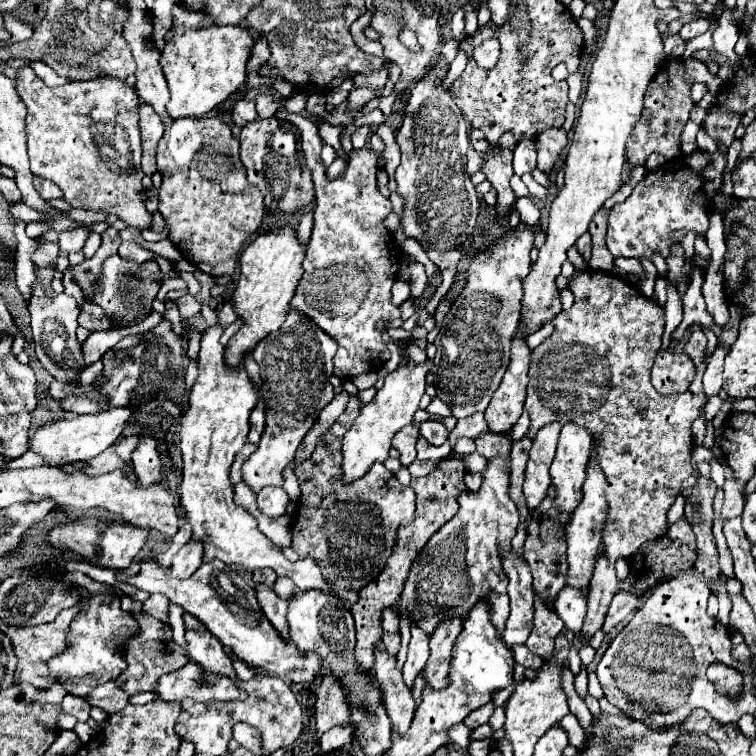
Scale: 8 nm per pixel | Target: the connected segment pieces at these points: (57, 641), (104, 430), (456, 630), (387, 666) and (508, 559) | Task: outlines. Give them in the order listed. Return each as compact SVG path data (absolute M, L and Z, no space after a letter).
M69 607L63 609L55 621L45 623L45 625L37 625L37 627L29 627L29 629L17 629L17 627L9 627L9 625L1 625L3 633L13 641L13 651L17 655L17 671L15 671L15 679L19 681L27 681L31 685L35 685L37 689L47 689L53 681L47 673L47 665L45 661L53 655L59 655L61 649L65 649L65 635L69 631L69 623L73 621L77 613L77 607Z
M117 407L117 409L93 413L93 415L79 415L71 421L57 421L57 423L39 427L35 431L35 435L31 437L29 449L35 451L37 455L41 455L49 467L61 467L65 463L93 459L99 453L103 453L109 445L113 445L117 441L117 437L121 437L127 419L133 413L137 413L137 411L131 407Z
M445 619L437 627L437 631L431 635L429 647L431 655L423 669L423 679L431 689L445 689L449 685L449 663L451 663L451 649L455 645L457 635L461 633L461 621L459 619Z
M377 641L373 651L375 651L375 663L373 663L371 673L375 675L375 683L383 691L385 709L387 709L397 733L405 733L405 729L409 729L411 719L413 719L411 689L405 687L401 671L395 667L397 659L387 655L381 641Z
M515 551L503 555L503 565L509 577L507 591L511 599L511 615L503 631L503 641L511 649L515 645L525 645L533 629L533 589L529 565L525 565Z

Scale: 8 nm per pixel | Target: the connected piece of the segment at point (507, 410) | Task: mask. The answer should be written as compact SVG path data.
M517 333L511 345L509 367L485 411L489 431L505 435L521 417L523 403L525 403L525 389L529 383L529 377L527 377L529 359L531 359L531 351L525 345L525 339L521 337L521 333Z

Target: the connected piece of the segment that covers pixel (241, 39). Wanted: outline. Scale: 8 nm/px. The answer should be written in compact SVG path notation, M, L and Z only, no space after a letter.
M179 3L175 5L171 19L173 19L173 25L171 25L173 37L167 41L165 49L161 51L161 59L159 59L159 65L165 73L165 79L167 79L169 91L171 91L171 101L167 103L167 113L169 113L169 117L175 117L175 119L203 117L213 107L217 107L221 101L225 101L229 95L237 93L237 89L245 81L245 65L247 65L247 59L251 55L255 41L247 29L237 27L237 25L201 29L199 23L205 19L205 15L201 11L189 11L185 7L181 7Z

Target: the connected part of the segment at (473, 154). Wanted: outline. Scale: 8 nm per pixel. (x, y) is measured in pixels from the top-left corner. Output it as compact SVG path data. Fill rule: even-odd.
M473 147L467 149L467 171L469 171L469 173L475 173L475 171L481 169L481 161L483 161L481 157L483 157L483 155L477 153L477 151L473 151Z

